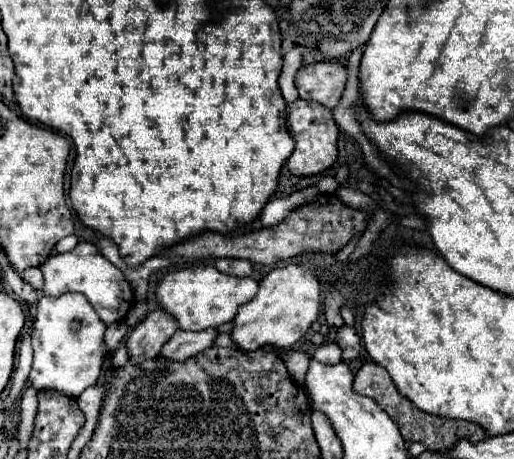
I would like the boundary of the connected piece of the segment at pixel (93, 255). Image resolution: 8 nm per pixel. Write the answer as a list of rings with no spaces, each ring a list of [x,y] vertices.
[[[80,242],[72,252],[50,256],[40,266],[40,270],[46,280],[44,288],[42,288],[44,296],[62,296],[66,292],[80,292],[90,300],[92,308],[96,310],[96,314],[100,316],[100,320],[104,324],[120,322],[132,306],[132,290],[130,290],[130,284],[126,282],[124,274],[112,262],[108,262],[100,254],[100,250],[90,242]]]

